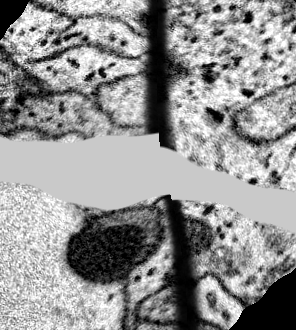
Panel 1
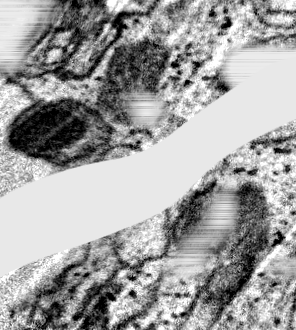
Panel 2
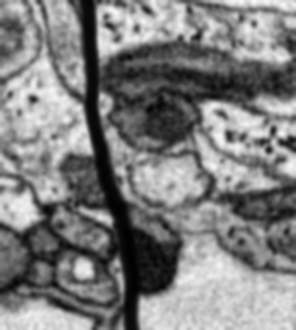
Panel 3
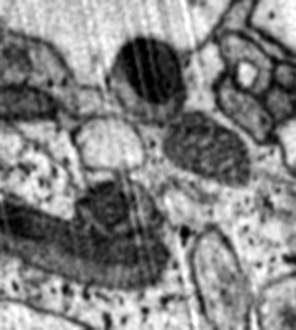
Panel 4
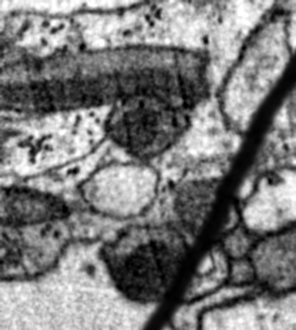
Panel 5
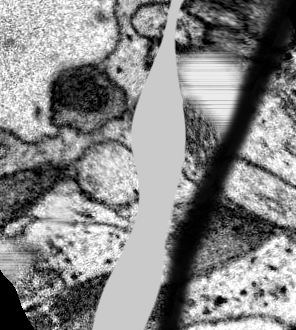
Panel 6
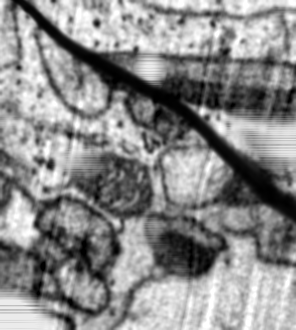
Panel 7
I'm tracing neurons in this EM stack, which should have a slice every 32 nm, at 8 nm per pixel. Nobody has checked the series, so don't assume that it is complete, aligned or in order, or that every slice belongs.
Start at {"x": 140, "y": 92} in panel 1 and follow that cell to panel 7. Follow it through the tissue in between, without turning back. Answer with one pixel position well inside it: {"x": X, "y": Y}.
{"x": 192, "y": 179}

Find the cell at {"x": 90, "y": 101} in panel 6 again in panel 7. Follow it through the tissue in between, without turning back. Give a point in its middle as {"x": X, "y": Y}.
{"x": 184, "y": 247}

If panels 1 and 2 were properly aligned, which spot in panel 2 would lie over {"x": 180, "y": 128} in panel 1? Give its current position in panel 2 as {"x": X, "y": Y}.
{"x": 187, "y": 108}

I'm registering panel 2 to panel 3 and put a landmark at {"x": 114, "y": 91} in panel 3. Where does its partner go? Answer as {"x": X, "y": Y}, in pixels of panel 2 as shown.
{"x": 238, "y": 188}

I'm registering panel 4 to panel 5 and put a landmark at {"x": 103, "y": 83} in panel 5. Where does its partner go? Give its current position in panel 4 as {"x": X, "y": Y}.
{"x": 68, "y": 244}

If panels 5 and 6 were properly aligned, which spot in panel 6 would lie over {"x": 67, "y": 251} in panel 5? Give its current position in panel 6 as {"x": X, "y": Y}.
{"x": 29, "y": 140}

